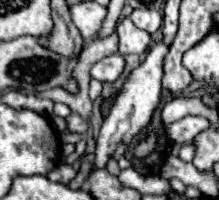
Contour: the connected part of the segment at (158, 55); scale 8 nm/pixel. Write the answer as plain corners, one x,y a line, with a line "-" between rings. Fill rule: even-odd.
156,43
150,47
148,55
146,55
146,61
140,63
138,69
134,69
128,77
128,81
124,83
120,95
116,97
116,103
112,105
108,117
104,119
104,125
100,129
100,135
98,135
98,141
96,141
96,163
94,163
94,169
100,169
100,167
106,167
106,161
112,157
112,153
116,151
116,145
118,143
130,143
134,139
134,135
146,127
150,123
150,117
154,113
154,109
158,107
160,103
160,79
162,79
162,61
164,61
164,55
168,53
166,45
164,43

